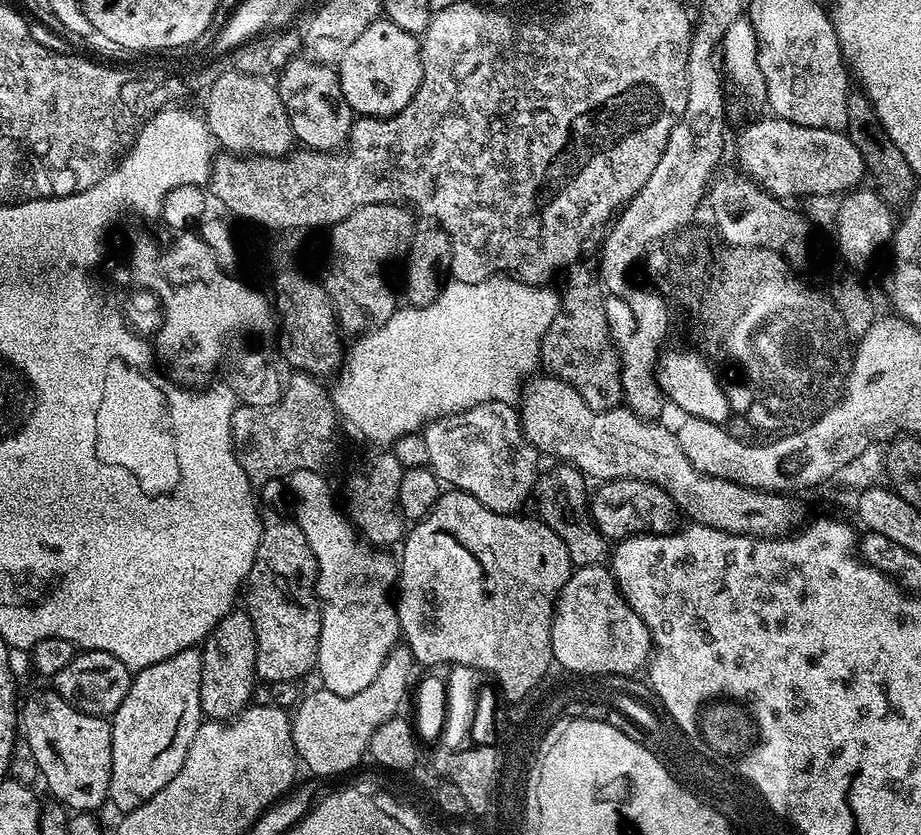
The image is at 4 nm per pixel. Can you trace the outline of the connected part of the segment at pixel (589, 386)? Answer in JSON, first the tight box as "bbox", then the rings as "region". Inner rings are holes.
{"bbox":[540,288,624,412],"region":[[[572,288],[559,301],[559,312],[550,322],[549,329],[541,340],[540,364],[543,371],[550,376],[557,376],[562,382],[574,386],[582,396],[582,402],[595,412],[605,412],[611,408],[621,407],[624,391],[620,386],[620,358],[612,347],[612,335],[608,332],[609,311],[605,297],[588,296],[584,288]]]}

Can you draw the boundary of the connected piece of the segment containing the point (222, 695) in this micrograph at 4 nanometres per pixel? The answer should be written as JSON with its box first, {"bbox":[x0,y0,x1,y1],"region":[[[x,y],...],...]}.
{"bbox":[200,611,258,722],"region":[[[247,611],[227,612],[202,641],[202,682],[200,711],[209,721],[228,722],[249,707],[258,683],[256,674],[256,639]]]}

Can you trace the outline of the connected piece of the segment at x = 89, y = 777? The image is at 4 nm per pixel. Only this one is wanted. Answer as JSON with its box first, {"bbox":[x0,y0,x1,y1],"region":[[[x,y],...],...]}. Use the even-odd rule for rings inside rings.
{"bbox":[18,690,112,813],"region":[[[54,690],[36,692],[28,701],[23,701],[18,712],[18,720],[22,725],[22,740],[28,743],[28,752],[36,763],[38,771],[44,775],[48,788],[55,799],[73,813],[91,812],[106,804],[108,788],[112,777],[112,725],[103,716],[91,716],[70,706]]]}

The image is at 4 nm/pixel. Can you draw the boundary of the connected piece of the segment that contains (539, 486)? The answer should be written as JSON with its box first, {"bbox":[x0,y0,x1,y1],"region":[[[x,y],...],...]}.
{"bbox":[534,462,609,568],"region":[[[563,462],[553,463],[553,468],[546,467],[537,475],[534,502],[539,519],[543,520],[558,538],[566,545],[566,554],[570,554],[570,562],[576,568],[585,568],[591,564],[601,563],[609,555],[609,541],[596,529],[590,515],[590,488],[587,488],[583,472]]]}

